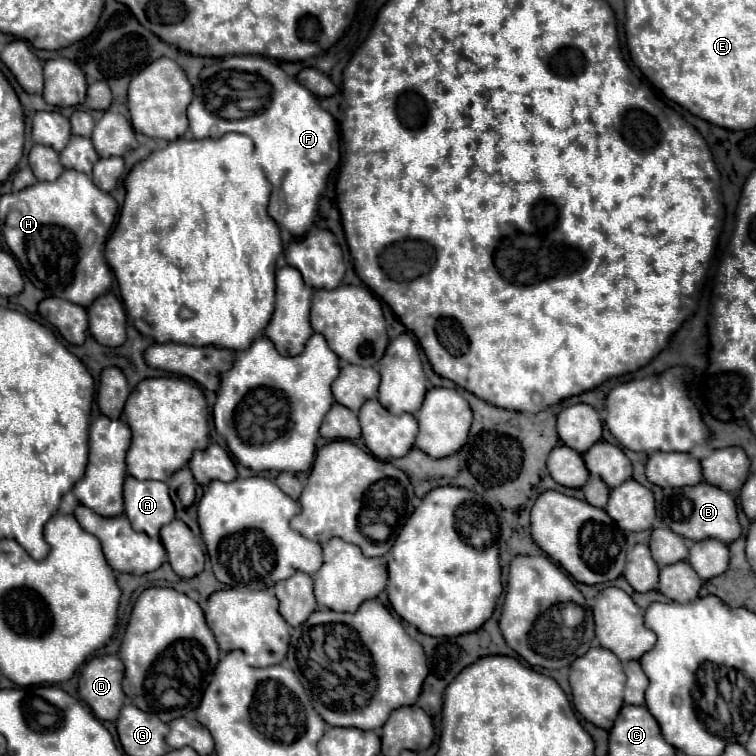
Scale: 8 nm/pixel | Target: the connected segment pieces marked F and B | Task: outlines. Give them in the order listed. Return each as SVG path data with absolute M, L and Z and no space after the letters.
M234 55L219 59L202 70L200 79L207 81L224 70L248 72L264 77L272 85L270 95L264 95L264 107L252 111L252 115L246 115L242 119L224 119L214 111L208 111L200 97L194 97L194 101L188 105L190 131L194 139L220 137L230 131L248 135L256 147L256 161L272 183L272 195L268 205L270 217L278 223L278 227L288 229L292 235L304 235L304 231L308 231L308 227L318 217L318 197L326 187L330 171L340 161L340 134L337 123L326 109L320 107L315 95L266 57Z
M702 481L694 487L682 487L674 489L668 497L662 501L662 521L676 531L678 535L690 539L690 541L700 541L700 539L720 539L722 543L732 543L734 539L740 537L740 525L736 517L736 501L730 493L720 491L718 487L712 487L710 483Z

